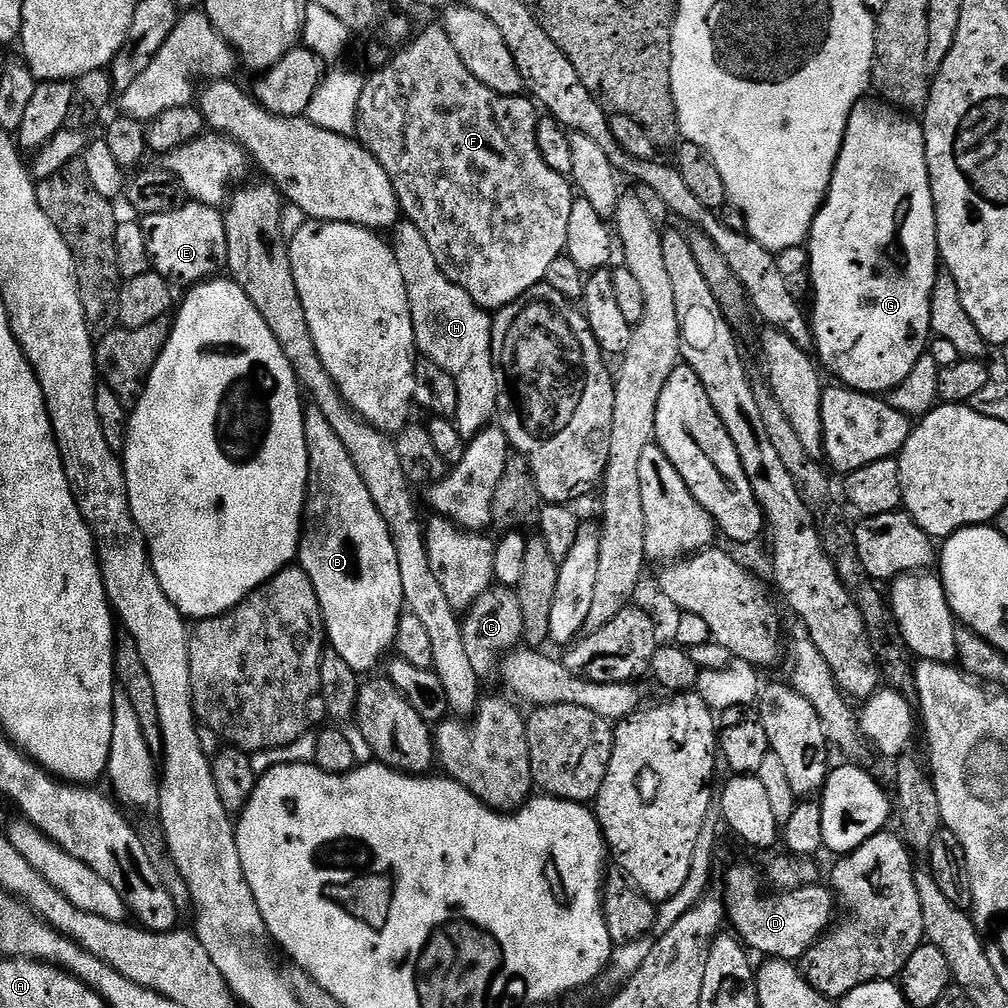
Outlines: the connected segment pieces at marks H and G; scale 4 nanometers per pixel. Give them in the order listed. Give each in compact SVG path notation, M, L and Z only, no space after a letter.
M401 222L391 233L390 240L398 258L398 270L402 270L402 278L406 282L419 355L438 362L438 366L442 366L442 370L454 378L458 386L458 410L454 423L458 434L462 434L464 441L470 442L483 428L489 427L497 415L498 378L492 361L492 316L485 309L479 308L474 298L462 290L462 286L454 286L454 282L450 282L450 278L440 272L438 262L434 262L434 254L430 254L430 246L426 238L422 238L422 230L418 230L418 226Z
M875 99L859 100L850 110L846 134L836 159L836 169L832 175L832 181L828 187L828 197L825 198L824 205L820 207L814 218L812 233L808 235L806 247L810 258L810 266L808 267L810 296L811 299L816 299L816 305L810 308L810 323L812 325L814 352L819 363L825 369L828 367L840 379L837 381L843 387L853 388L855 392L887 394L900 385L906 378L906 374L910 374L910 370L914 370L918 358L925 355L930 343L932 336L930 298L936 281L940 251L936 241L934 198L930 194L930 178L926 166L926 142L924 141L924 129L921 121L919 119L911 120L913 118L911 115L905 114L900 108L893 107L883 99Z

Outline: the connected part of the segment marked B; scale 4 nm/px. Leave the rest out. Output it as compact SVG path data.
M312 406L305 411L304 433L308 451L308 491L304 493L298 564L310 582L314 582L331 651L337 652L349 664L350 670L358 674L372 674L380 659L382 664L393 651L398 622L406 608L398 554L394 550L388 524L382 514L378 514L378 506L374 506L374 498L370 498L370 490L366 490L366 482L362 482L362 474L358 474L358 466L354 466L354 458L350 458L346 446L342 446L342 438L334 434L334 426L326 422L322 410Z

